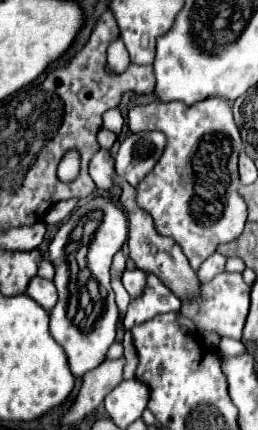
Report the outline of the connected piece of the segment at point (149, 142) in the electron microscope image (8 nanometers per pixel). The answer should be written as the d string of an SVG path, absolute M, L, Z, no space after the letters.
M145 131L127 135L115 159L115 171L121 181L137 185L157 163L165 147L165 135L159 131Z

